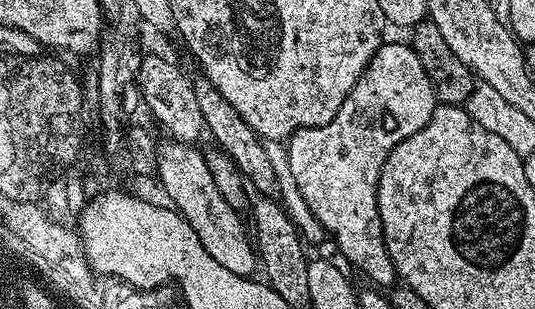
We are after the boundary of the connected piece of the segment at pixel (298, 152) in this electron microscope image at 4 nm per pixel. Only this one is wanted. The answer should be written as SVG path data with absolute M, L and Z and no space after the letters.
M383 42L366 71L359 77L352 93L340 105L336 117L328 121L328 125L305 127L291 135L288 140L288 161L292 165L292 173L296 177L296 186L308 201L308 209L324 225L327 236L338 246L338 251L358 271L363 271L378 289L390 289L395 286L396 276L392 257L388 257L388 245L384 241L384 229L380 225L380 211L376 201L378 192L378 174L382 162L392 153L392 149L400 141L412 137L432 117L436 100L432 81L428 81L428 73L424 73L424 65L420 65L420 57L416 57L409 42Z

